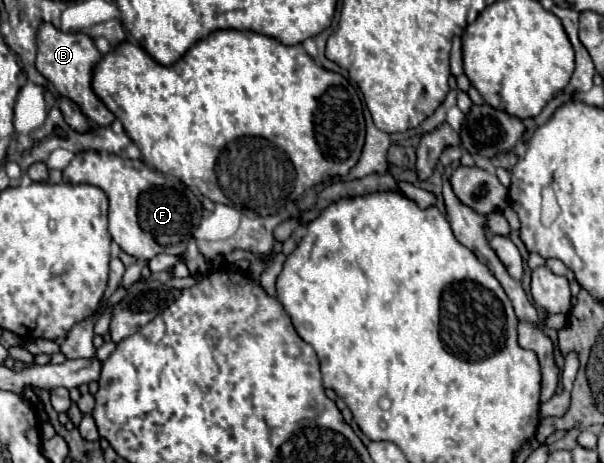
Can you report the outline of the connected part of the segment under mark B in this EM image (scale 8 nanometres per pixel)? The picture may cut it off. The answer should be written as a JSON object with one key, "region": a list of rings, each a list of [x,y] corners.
{"region":[[[41,24],[37,31],[37,70],[41,76],[45,76],[55,90],[73,100],[81,112],[97,126],[111,126],[115,120],[113,112],[97,98],[97,94],[91,88],[93,80],[93,68],[101,60],[101,52],[97,50],[93,38],[89,38],[83,32],[61,32],[53,24]]]}

